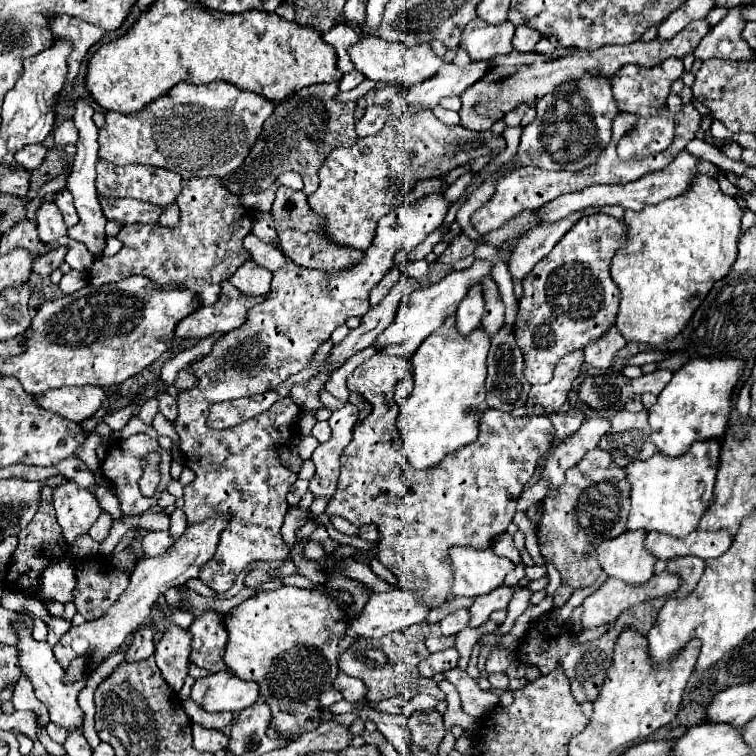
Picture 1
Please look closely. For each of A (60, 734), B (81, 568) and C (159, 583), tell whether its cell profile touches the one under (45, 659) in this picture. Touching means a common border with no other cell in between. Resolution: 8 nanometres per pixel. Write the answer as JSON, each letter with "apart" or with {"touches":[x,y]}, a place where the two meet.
{"A":{"touches":[59,725]},"B":"apart","C":{"touches":[56,658]}}

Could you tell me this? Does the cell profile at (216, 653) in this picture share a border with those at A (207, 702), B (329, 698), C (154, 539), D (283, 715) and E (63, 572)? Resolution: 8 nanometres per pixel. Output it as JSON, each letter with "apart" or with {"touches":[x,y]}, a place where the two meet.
{"A":{"touches":[218,671]},"B":"apart","C":"apart","D":{"touches":[226,641]},"E":"apart"}

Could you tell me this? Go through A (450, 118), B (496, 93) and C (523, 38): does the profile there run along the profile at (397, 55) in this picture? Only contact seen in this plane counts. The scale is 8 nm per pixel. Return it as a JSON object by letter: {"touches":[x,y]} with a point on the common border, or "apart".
{"A":"apart","B":"apart","C":"apart"}

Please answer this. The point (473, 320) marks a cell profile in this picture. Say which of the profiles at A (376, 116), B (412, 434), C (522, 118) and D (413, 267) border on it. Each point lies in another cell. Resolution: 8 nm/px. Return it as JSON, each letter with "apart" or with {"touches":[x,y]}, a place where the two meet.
{"A":"apart","B":{"touches":[463,333]},"C":"apart","D":"apart"}

